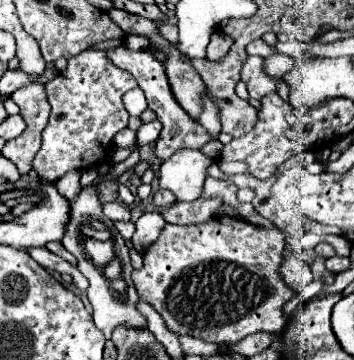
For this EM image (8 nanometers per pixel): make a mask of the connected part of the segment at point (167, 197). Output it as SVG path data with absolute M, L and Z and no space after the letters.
M158 190L154 194L154 206L158 206L158 208L166 208L166 206L170 206L174 202L176 202L176 196L172 192L168 192L168 190Z

